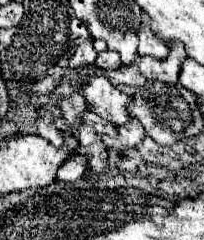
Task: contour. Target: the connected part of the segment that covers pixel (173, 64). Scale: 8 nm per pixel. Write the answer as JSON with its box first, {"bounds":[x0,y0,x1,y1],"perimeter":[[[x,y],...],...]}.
{"bounds":[139,44,187,86],"perimeter":[[[169,44],[171,52],[165,60],[153,60],[153,58],[139,58],[139,70],[149,82],[165,82],[169,86],[175,86],[179,82],[179,66],[183,64],[183,58],[187,58],[187,52],[181,44]]]}

